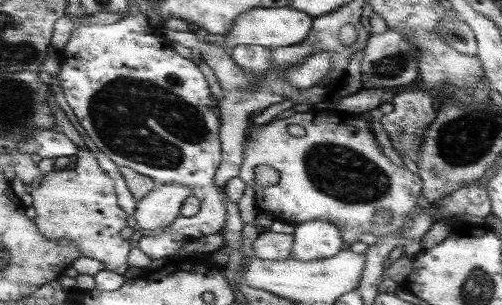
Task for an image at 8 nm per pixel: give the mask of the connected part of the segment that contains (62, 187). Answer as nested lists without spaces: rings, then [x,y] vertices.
[[[52,91],[48,95],[48,101],[57,118],[55,130],[72,139],[80,150],[75,169],[49,172],[40,179],[39,187],[32,189],[32,206],[37,214],[34,219],[35,225],[43,237],[51,241],[72,241],[81,257],[100,261],[107,271],[124,274],[129,269],[128,253],[131,245],[129,240],[121,238],[119,232],[128,226],[128,215],[118,204],[113,178],[101,169],[93,152],[86,150],[87,145],[55,101]]]

